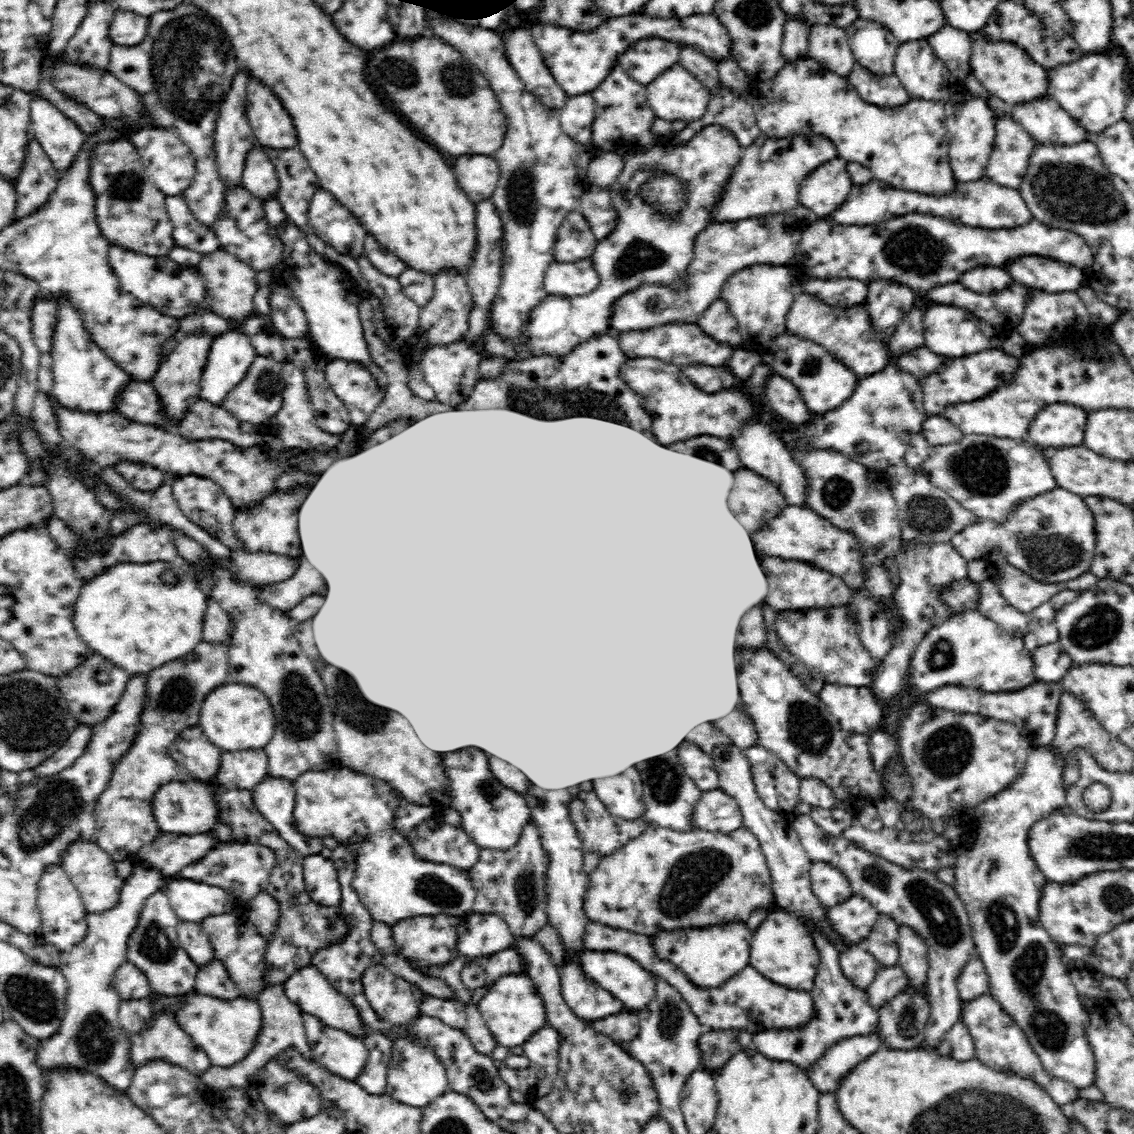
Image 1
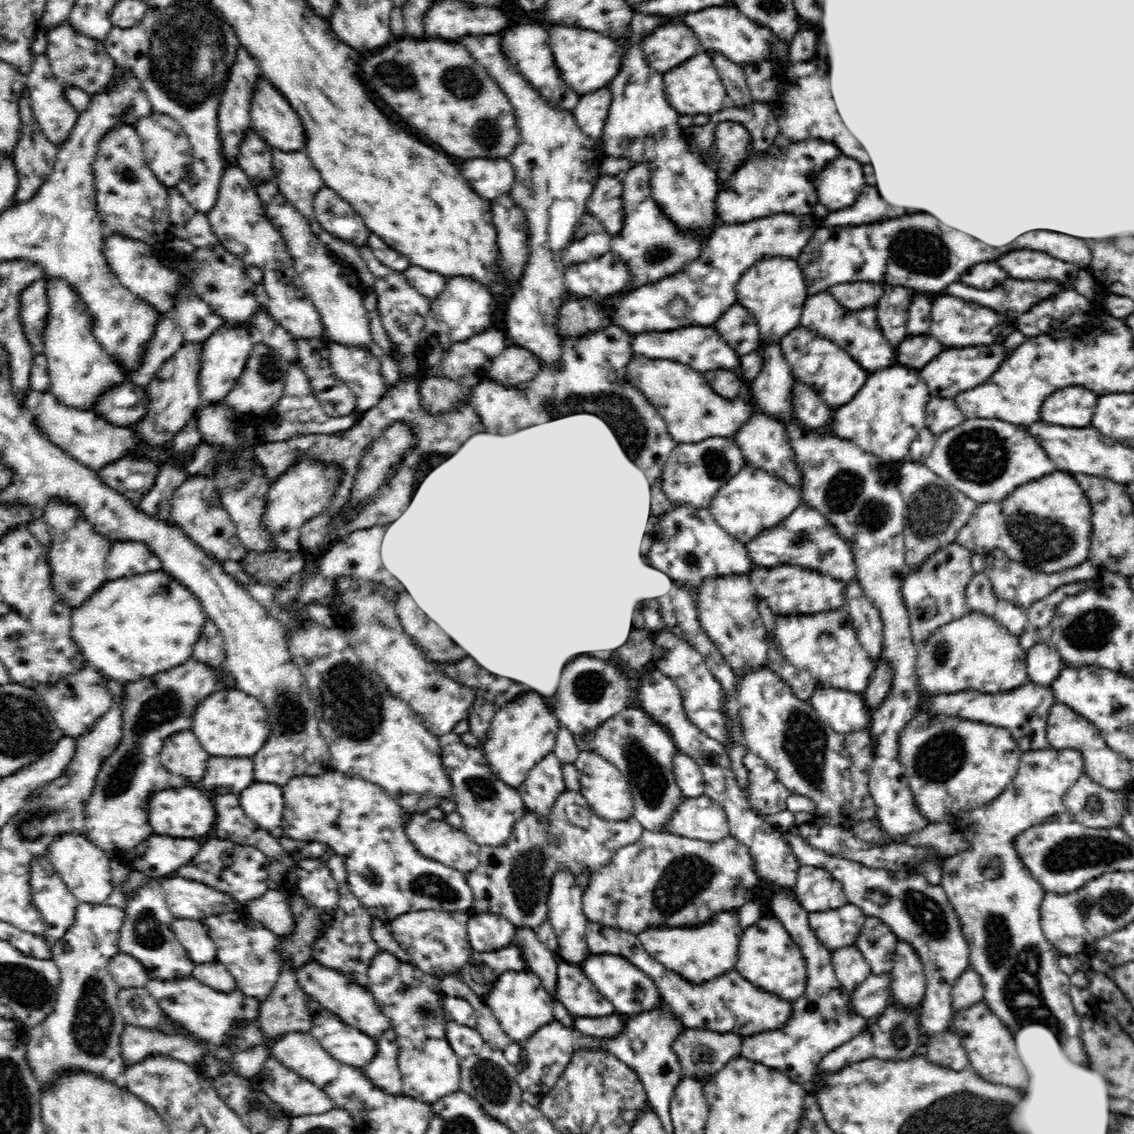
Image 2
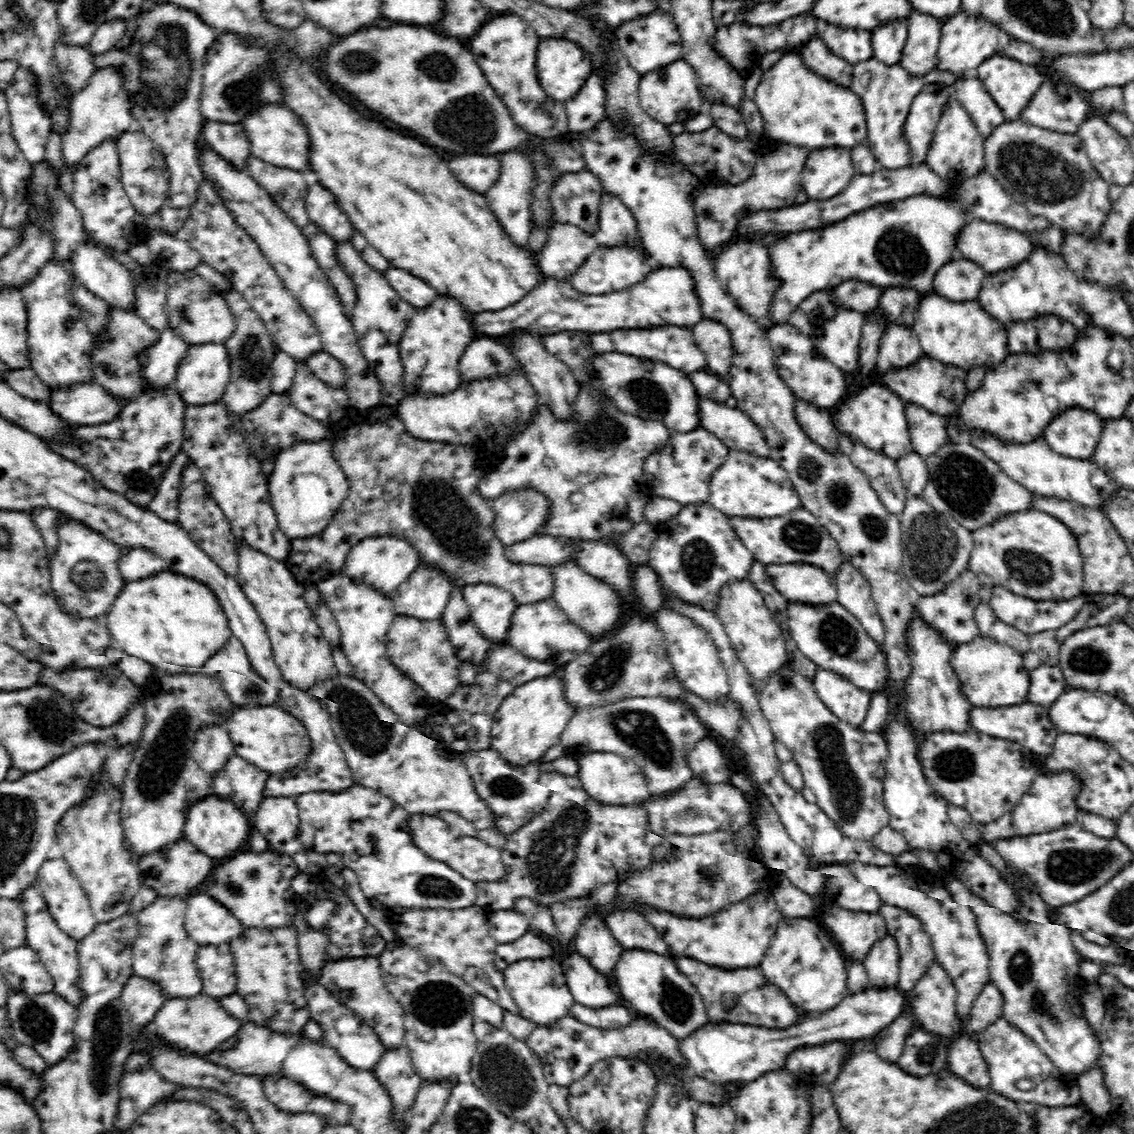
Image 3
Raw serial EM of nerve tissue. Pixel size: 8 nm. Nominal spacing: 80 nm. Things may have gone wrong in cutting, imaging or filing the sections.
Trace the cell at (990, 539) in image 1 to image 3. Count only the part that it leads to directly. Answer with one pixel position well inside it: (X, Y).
(1033, 556)

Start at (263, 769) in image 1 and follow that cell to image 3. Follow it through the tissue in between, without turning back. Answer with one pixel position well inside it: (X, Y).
(242, 782)

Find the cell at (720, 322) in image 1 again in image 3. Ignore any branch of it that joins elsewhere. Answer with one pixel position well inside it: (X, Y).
(714, 339)

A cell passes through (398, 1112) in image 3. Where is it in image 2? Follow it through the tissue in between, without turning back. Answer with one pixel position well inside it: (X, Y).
(384, 1073)

